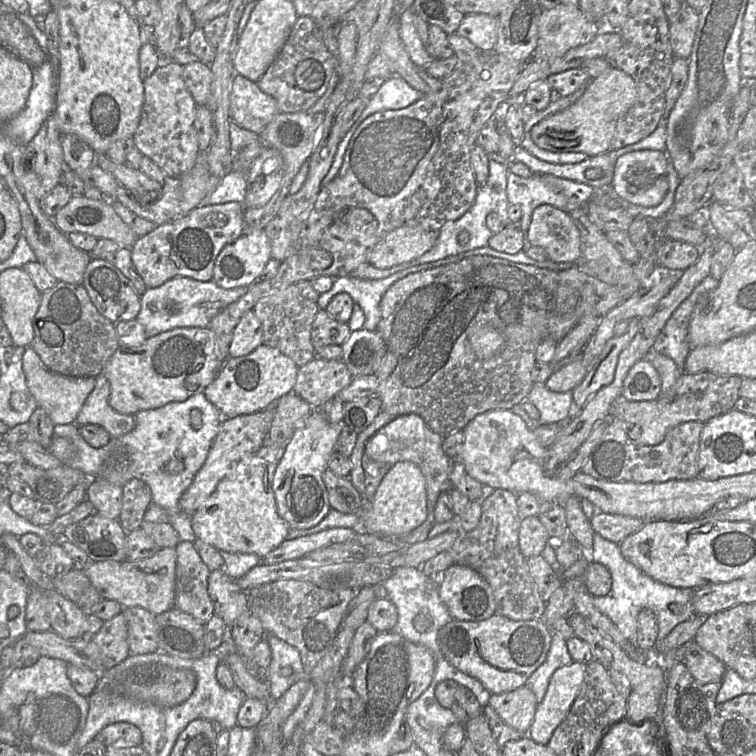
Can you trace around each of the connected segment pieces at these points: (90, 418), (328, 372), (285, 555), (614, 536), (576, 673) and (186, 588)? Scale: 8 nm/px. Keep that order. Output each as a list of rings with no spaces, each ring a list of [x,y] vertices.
[[[103,373],[95,379],[95,387],[85,400],[75,423],[78,426],[99,425],[110,434],[112,440],[118,439],[134,429],[135,417],[118,413],[109,405],[110,384]]]
[[[315,357],[299,367],[294,393],[314,409],[335,398],[352,381],[347,365],[341,360],[325,360]]]
[[[331,528],[315,534],[285,540],[277,548],[269,552],[260,563],[277,564],[283,561],[300,559],[310,552],[330,546],[344,543],[352,539],[356,534],[353,528]]]
[[[596,512],[590,520],[594,532],[605,539],[621,543],[627,536],[639,531],[644,521],[629,516]]]
[[[573,661],[558,668],[551,676],[528,730],[528,737],[536,743],[546,745],[568,714],[583,682],[586,664]]]
[[[179,541],[175,576],[174,607],[206,624],[214,614],[214,605],[208,594],[210,570],[201,559],[194,543]]]

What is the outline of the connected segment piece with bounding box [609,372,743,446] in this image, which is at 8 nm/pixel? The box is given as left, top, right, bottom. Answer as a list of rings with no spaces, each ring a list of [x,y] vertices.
[[[701,372],[697,374],[682,373],[673,387],[661,394],[657,399],[652,401],[629,401],[623,397],[617,398],[611,405],[609,418],[619,419],[627,425],[627,434],[630,425],[638,425],[641,428],[641,435],[637,440],[632,440],[637,444],[645,446],[654,446],[661,443],[668,430],[678,424],[696,421],[706,423],[712,418],[722,415],[732,409],[739,399],[739,389],[743,378],[737,375],[717,375],[710,372]]]

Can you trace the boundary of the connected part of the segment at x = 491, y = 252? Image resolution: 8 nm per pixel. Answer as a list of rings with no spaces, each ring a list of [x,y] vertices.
[[[484,246],[484,247],[476,248],[474,250],[470,250],[470,251],[460,253],[457,255],[448,256],[446,258],[443,258],[443,259],[440,259],[440,260],[437,260],[434,262],[411,266],[405,270],[397,272],[387,278],[384,278],[384,279],[366,280],[366,279],[355,278],[352,276],[342,276],[342,277],[335,278],[332,288],[328,292],[320,294],[316,303],[320,309],[326,310],[327,305],[330,303],[330,301],[332,300],[332,298],[335,295],[345,292],[345,293],[349,294],[352,297],[352,299],[354,300],[354,302],[358,303],[360,305],[360,307],[362,308],[362,310],[364,311],[365,323],[364,323],[363,329],[366,329],[369,331],[374,331],[374,330],[376,330],[377,325],[381,319],[380,302],[382,300],[382,297],[384,296],[384,294],[386,293],[386,291],[389,289],[389,287],[392,284],[405,278],[406,276],[408,276],[411,273],[415,273],[415,272],[419,272],[422,270],[432,269],[432,268],[436,268],[439,266],[447,265],[450,263],[458,262],[464,258],[467,258],[470,256],[475,256],[475,255],[489,255],[489,256],[493,256],[493,257],[497,257],[497,258],[506,259],[506,260],[509,260],[512,262],[533,265],[533,260],[531,260],[532,258],[530,258],[526,254],[525,251],[520,251],[517,254],[509,254],[509,253],[497,251],[489,246]]]

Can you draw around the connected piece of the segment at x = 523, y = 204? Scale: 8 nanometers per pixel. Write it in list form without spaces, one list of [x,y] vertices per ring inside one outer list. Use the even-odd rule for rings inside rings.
[[[509,171],[507,176],[507,199],[509,205],[518,204],[522,216],[519,228],[526,233],[530,227],[533,211],[540,205],[554,206],[566,213],[571,213],[579,207],[585,207],[591,197],[597,192],[592,186],[548,173],[534,173],[528,178],[520,177]]]

